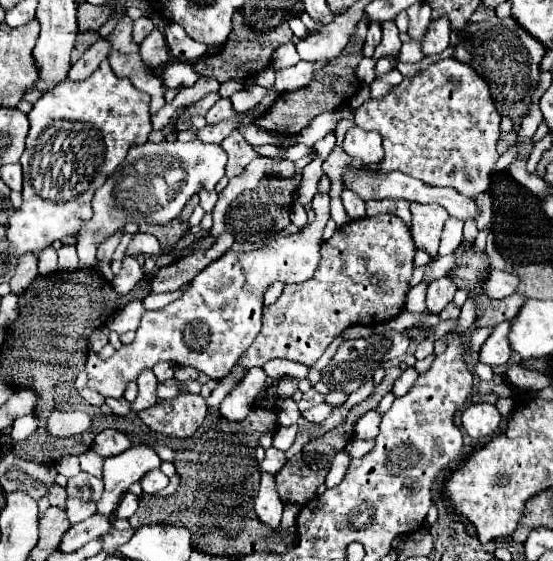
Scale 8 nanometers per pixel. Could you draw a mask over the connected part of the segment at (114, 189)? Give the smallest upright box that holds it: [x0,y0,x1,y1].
[76,141,226,269]

